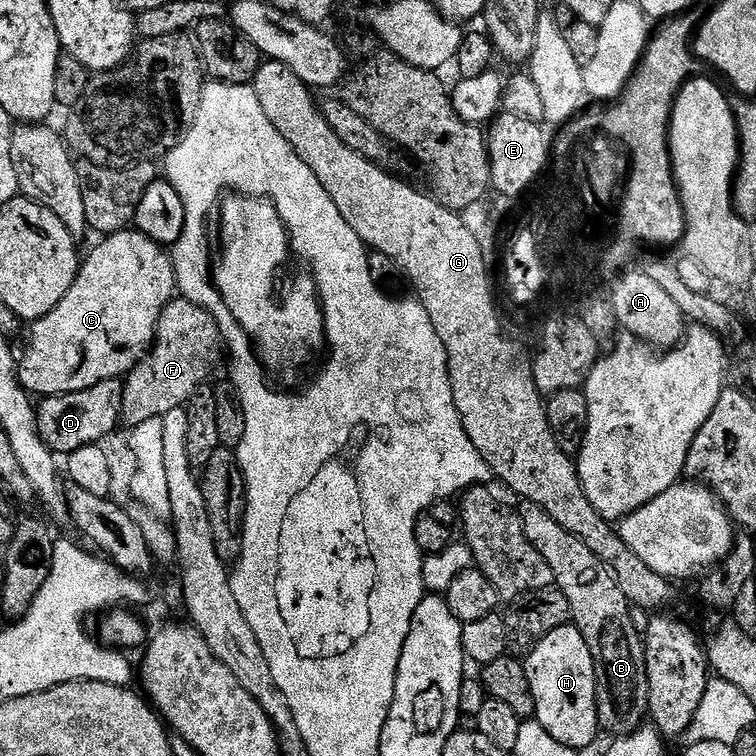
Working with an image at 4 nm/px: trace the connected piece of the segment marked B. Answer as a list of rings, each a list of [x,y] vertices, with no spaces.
[[[529,500],[523,501],[518,508],[520,518],[524,521],[524,529],[526,530],[526,538],[530,538],[532,545],[538,550],[538,554],[542,554],[542,558],[550,566],[552,578],[555,587],[566,594],[566,598],[570,602],[570,610],[572,611],[571,623],[576,625],[576,629],[582,634],[582,638],[586,638],[586,646],[590,646],[590,654],[594,658],[594,670],[596,671],[596,705],[598,706],[598,718],[600,719],[600,727],[605,733],[609,732],[609,737],[619,738],[621,736],[629,736],[637,730],[649,719],[648,714],[648,679],[646,678],[646,654],[644,653],[644,637],[640,636],[631,621],[631,607],[627,598],[622,594],[622,590],[618,586],[618,582],[612,576],[608,568],[594,554],[590,554],[590,550],[578,538],[574,538],[574,534],[570,534],[566,530],[562,530],[562,526],[558,526],[558,522],[554,522],[554,518],[550,518],[550,514],[546,514],[546,510],[542,510],[538,506],[534,506],[534,502]]]

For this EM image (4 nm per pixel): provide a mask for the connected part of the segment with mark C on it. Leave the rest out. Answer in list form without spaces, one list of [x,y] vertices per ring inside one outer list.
[[[135,230],[113,232],[92,253],[83,257],[80,273],[74,286],[66,290],[66,298],[42,319],[31,325],[28,345],[20,352],[19,375],[21,386],[36,398],[65,396],[71,392],[85,392],[98,382],[127,377],[152,347],[156,327],[162,310],[177,295],[176,275],[169,249],[163,244],[146,238]]]

